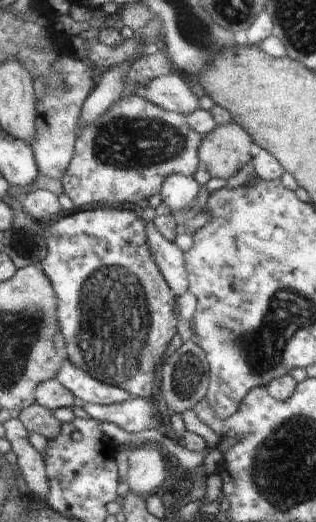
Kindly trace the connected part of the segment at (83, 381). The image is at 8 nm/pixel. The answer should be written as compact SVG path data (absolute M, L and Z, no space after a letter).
M69 358L61 362L61 370L55 376L57 382L62 384L70 393L83 402L93 402L99 405L119 404L129 398L131 394L125 392L122 388L99 382L85 374L84 370L77 368Z

